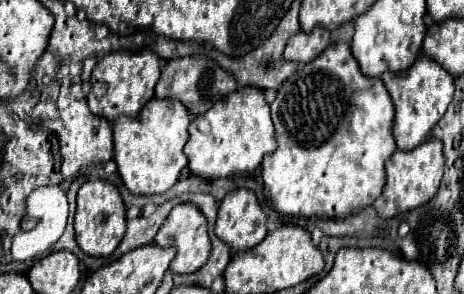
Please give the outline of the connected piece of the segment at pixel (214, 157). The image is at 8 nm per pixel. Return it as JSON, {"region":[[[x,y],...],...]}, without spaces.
{"region":[[[243,87],[213,103],[209,111],[197,115],[189,125],[189,141],[185,155],[189,157],[189,169],[205,179],[229,177],[235,173],[253,171],[263,155],[275,147],[275,129],[269,115],[269,103],[257,87]]]}

